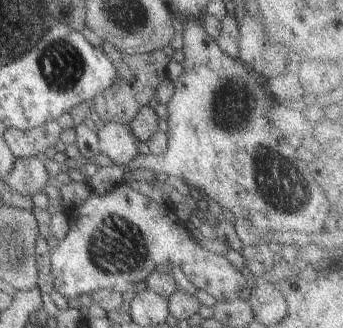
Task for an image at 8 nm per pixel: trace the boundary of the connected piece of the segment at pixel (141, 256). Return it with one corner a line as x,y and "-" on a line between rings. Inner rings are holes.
125,182
116,184
108,194
100,196
89,189
90,194
82,204
71,206
68,213
70,230
62,240
60,246
49,248
48,264
52,286
56,292
66,300
79,294
89,294
96,289
108,289
122,294
132,290
137,282
143,281
148,274
155,270
158,264
177,264
186,278
206,294
210,294
216,301
231,301
238,299
238,292
246,285
246,280
224,255
211,253
202,249
188,234
183,222
174,214
174,210
157,201
138,193

